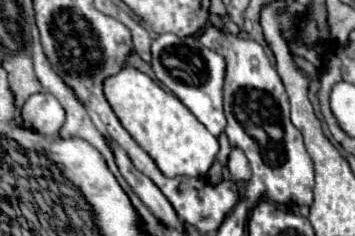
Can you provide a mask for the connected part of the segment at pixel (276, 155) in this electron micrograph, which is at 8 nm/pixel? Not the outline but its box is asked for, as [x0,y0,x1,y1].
[200,25,312,206]

